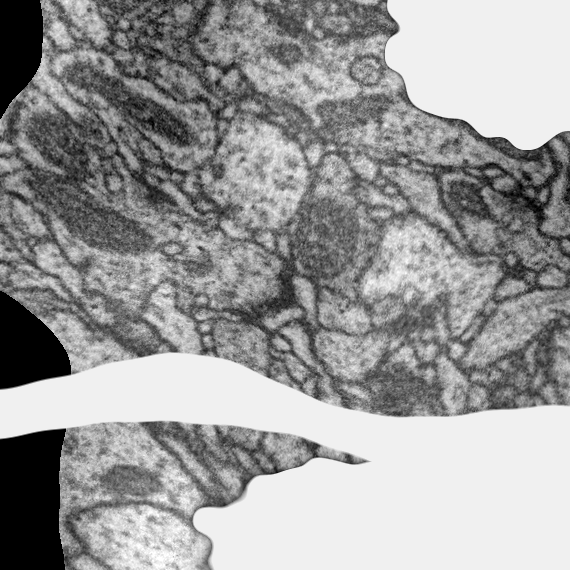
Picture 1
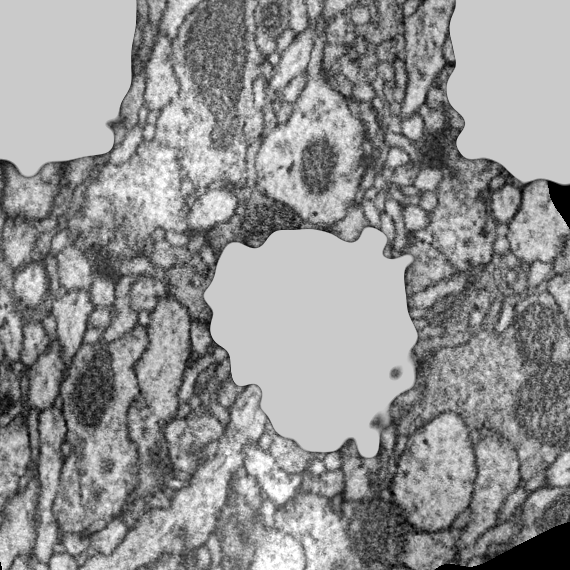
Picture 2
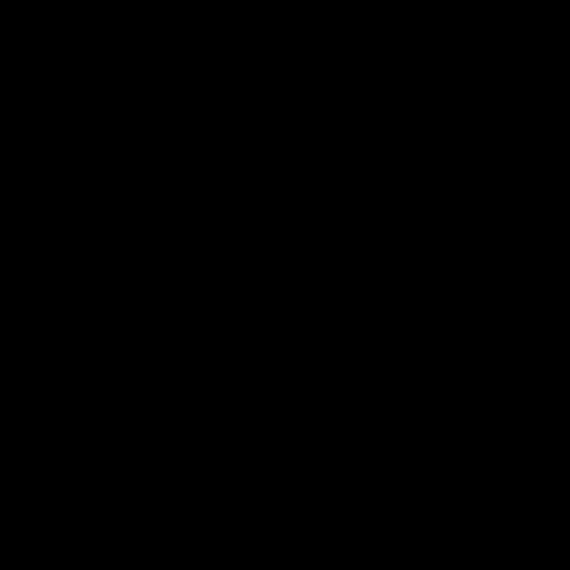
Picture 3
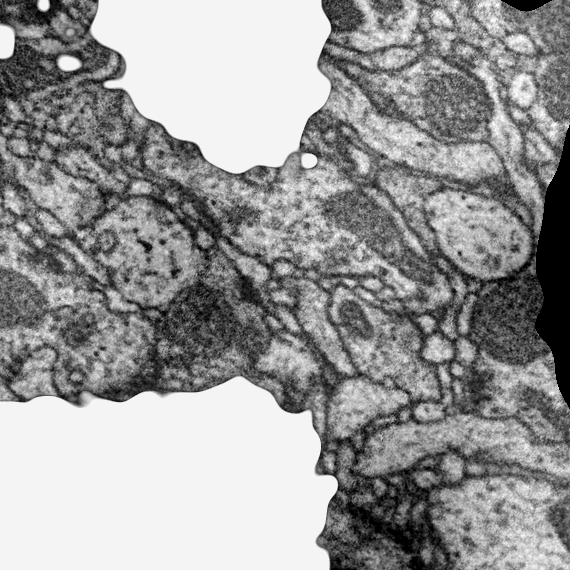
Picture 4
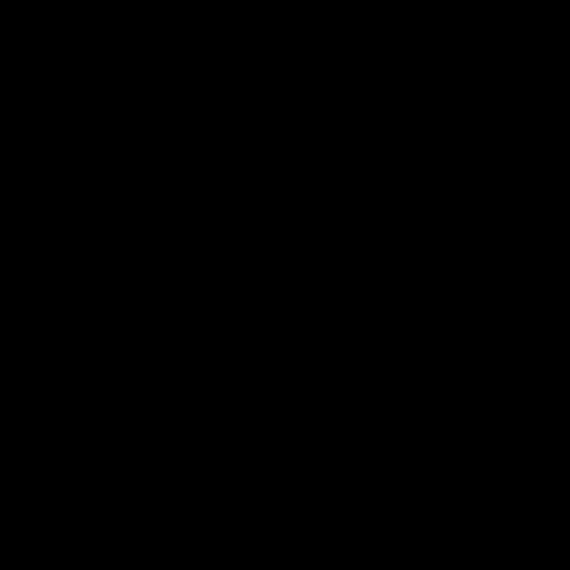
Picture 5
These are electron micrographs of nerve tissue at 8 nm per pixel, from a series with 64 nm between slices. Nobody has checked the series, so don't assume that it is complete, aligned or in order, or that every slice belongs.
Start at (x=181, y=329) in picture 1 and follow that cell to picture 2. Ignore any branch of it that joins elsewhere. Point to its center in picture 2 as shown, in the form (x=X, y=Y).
(x=162, y=85)

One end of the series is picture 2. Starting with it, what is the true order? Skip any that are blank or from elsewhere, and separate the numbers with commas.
2, 4, 1

